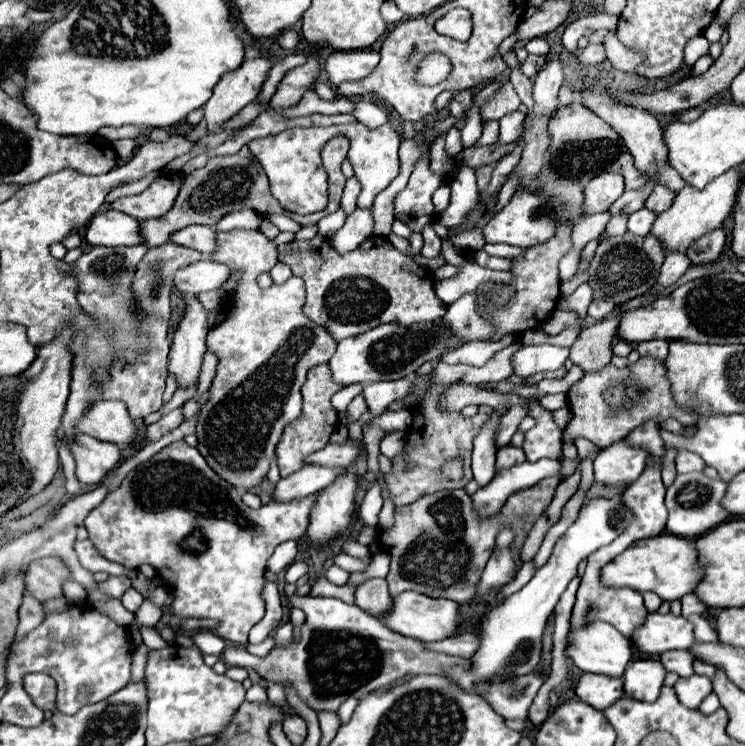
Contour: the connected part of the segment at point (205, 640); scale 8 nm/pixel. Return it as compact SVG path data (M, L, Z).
M195 632L195 634L193 634L193 640L195 640L197 648L199 648L203 654L221 656L223 650L225 650L225 640L217 638L213 632Z

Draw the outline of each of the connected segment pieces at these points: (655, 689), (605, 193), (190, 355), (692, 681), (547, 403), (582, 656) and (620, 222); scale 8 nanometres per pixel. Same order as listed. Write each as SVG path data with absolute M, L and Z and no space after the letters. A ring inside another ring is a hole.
M635 660L625 670L623 692L633 700L653 702L659 696L665 674L659 660Z
M601 172L585 186L585 212L607 212L609 206L623 194L623 176L613 172Z
M185 294L185 314L173 334L169 352L169 374L179 388L191 388L199 384L199 374L205 356L205 336L209 332L209 312L197 296Z
M693 674L689 678L679 678L673 688L683 706L697 708L701 704L701 700L711 692L711 680L707 676Z
M547 394L540 400L540 404L547 410L555 411L568 405L565 394Z
M593 622L583 628L569 630L569 642L567 642L565 654L583 672L595 672L595 674L607 674L607 676L621 678L623 670L631 662L631 642L629 638L621 636L621 632L617 632L611 624Z
M621 214L613 216L613 218L609 220L605 232L603 232L603 238L609 238L609 236L615 236L615 234L623 234L623 232L627 232L627 228L625 228L625 220L627 220L627 216L621 216Z

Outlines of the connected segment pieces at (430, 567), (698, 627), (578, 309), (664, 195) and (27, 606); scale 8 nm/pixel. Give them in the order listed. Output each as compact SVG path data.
M559 476L541 480L539 484L519 490L503 504L497 516L477 516L471 496L465 490L435 492L421 496L409 506L395 508L395 522L379 532L381 550L389 550L391 570L387 574L389 594L397 596L405 590L415 590L431 598L449 598L459 604L467 604L475 596L479 576L495 548L495 536L505 524L513 524L517 536L517 548L523 546L533 522L551 504Z
M693 614L693 616L689 616L689 622L695 624L695 638L697 640L701 640L701 642L707 642L707 640L715 642L717 640L717 632L709 626L709 622L703 616Z
M588 283L581 284L570 296L561 298L558 307L576 312L581 318L587 316L587 310L593 300L593 290Z
M657 184L653 194L647 198L645 208L661 214L661 212L665 212L673 204L673 200L675 200L675 192L669 192L669 188L661 188L661 184Z
M29 592L23 594L23 604L19 608L19 628L15 638L19 640L21 636L25 636L29 630L37 628L43 620L43 604L39 600L35 600L33 596L29 596Z

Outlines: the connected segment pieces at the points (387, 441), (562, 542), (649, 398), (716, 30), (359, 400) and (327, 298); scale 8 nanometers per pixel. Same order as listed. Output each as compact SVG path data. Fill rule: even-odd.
M389 432L383 440L381 440L381 454L387 456L389 460L397 458L403 454L407 444L407 436L405 432Z
M595 496L591 498L581 510L573 526L557 540L553 554L549 562L535 572L535 576L511 598L507 598L503 604L491 608L483 618L481 618L481 648L477 654L471 658L473 668L471 672L463 672L459 668L453 668L447 676L453 678L463 690L475 692L473 682L475 680L511 680L517 676L523 676L531 670L537 668L541 660L541 636L547 624L547 618L551 616L555 604L559 602L561 594L565 592L567 584L577 576L579 564L599 550L601 546L611 544L625 528L631 524L633 512L621 504L621 498L603 498Z
M641 356L635 366L625 366L623 370L615 368L613 364L609 364L607 368L603 368L601 372L589 372L585 374L577 384L573 384L573 388L569 390L569 408L573 412L573 418L571 422L567 424L567 434L563 434L563 438L567 442L571 442L573 438L577 436L583 436L587 440L591 440L595 446L599 448L605 448L609 444L613 444L615 440L621 440L625 438L629 432L633 432L635 428L643 426L645 422L663 422L667 418L675 418L679 420L683 426L695 426L697 424L697 412L695 408L681 408L675 400L673 400L673 394L671 394L671 384L669 384L669 378L667 378L667 368L665 368L665 362L661 360L653 360L651 356ZM625 378L633 378L641 384L643 388L643 400L633 404L629 410L621 410L621 412L615 412L612 408L609 408L603 398L601 398L601 392L613 384L619 384L624 381Z
M715 18L705 30L704 36L709 43L718 42L721 39L723 32L724 29L719 24L717 18Z
M359 394L359 396L349 404L347 414L349 414L351 420L359 420L359 416L365 414L365 412L367 412L367 404L365 404L365 398Z
M317 234L311 240L281 244L277 258L293 270L293 276L303 278L307 286L303 314L323 326L337 342L385 322L409 326L413 322L435 322L445 316L447 306L435 294L431 272L395 250L385 236L371 236L347 254L333 250L329 240L331 236Z

